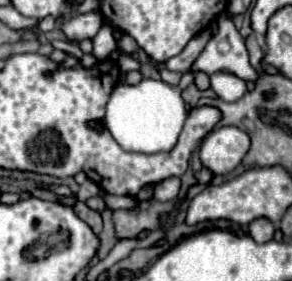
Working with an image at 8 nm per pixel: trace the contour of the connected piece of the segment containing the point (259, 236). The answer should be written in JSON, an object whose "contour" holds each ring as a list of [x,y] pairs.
{"contour":[[[257,219],[257,221],[251,221],[247,225],[249,229],[249,235],[257,241],[257,243],[265,243],[265,241],[271,241],[273,239],[273,233],[275,233],[275,227],[269,219]]]}

